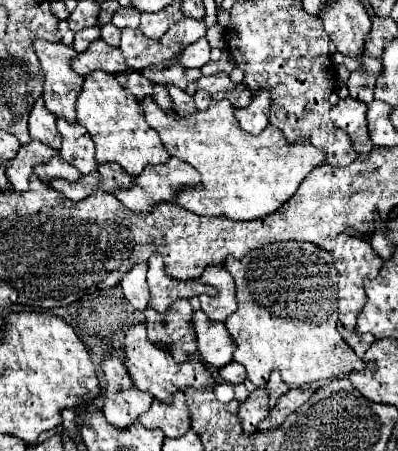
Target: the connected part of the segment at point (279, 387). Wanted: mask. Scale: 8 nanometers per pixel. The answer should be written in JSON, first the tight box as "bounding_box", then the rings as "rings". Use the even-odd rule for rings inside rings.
{"bounding_box":[264,371,288,409],"rings":[[[272,371],[272,375],[270,375],[268,383],[264,385],[264,391],[268,393],[268,399],[270,399],[268,407],[272,409],[272,407],[276,405],[276,401],[278,401],[278,397],[280,397],[280,395],[284,395],[284,393],[288,391],[288,387],[282,383],[282,377],[278,375],[278,371]]]}

